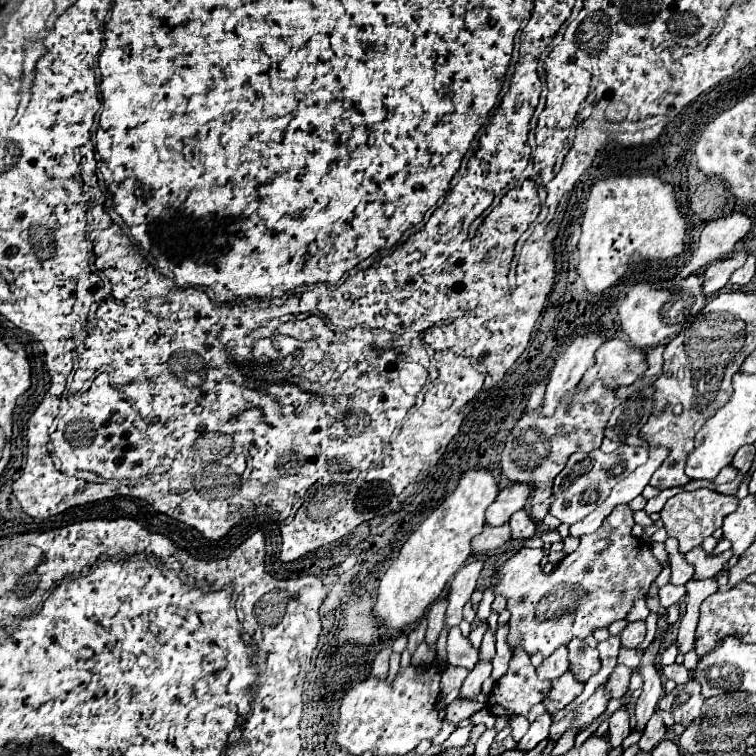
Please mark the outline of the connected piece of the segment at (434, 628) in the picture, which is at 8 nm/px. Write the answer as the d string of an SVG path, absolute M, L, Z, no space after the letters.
M439 599L439 601L435 601L435 603L431 605L431 609L429 609L429 613L427 613L427 623L429 623L429 627L427 627L425 641L427 641L429 645L433 645L433 643L437 641L443 625L445 625L445 609L447 609L447 599Z

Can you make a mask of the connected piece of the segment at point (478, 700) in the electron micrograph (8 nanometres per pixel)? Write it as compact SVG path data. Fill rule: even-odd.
M479 693L475 699L461 699L461 697L457 697L455 701L451 701L451 703L447 705L445 719L447 719L449 723L457 725L459 721L469 719L473 713L477 713L479 709L483 709L483 707L485 707L485 701L487 701L487 697L485 697L483 693Z

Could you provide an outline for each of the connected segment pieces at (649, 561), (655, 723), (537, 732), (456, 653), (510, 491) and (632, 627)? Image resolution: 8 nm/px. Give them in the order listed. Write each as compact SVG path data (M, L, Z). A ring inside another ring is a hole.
M619 505L595 533L581 537L577 551L567 555L551 575L541 571L543 548L519 549L509 561L505 561L497 571L501 573L501 579L495 587L495 595L505 595L507 609L511 611L509 645L523 645L529 655L541 653L543 657L549 657L557 647L567 645L571 639L585 639L593 633L593 629L609 627L613 621L625 619L633 601L645 597L649 585L661 573L661 565L653 557L651 545L631 535L633 525L635 521L631 507ZM563 587L579 591L579 595L575 595L575 603L571 603L563 615L555 615L555 619L539 619L539 615L535 615L535 611L539 611L539 603L543 603L547 595L563 591Z
M655 713L655 715L649 719L649 723L647 723L647 727L645 727L645 733L643 733L641 741L639 741L641 751L643 751L643 753L653 751L653 747L665 737L665 733L667 733L667 727L665 727L663 719Z
M549 713L539 715L539 717L531 723L531 727L529 727L529 731L523 735L523 739L519 741L519 749L521 749L521 751L531 751L531 749L537 747L543 739L547 739L547 731L549 731L551 723L553 723L553 719L551 719Z
M459 627L451 629L451 657L453 665L463 665L467 669L473 669L475 663L479 661L479 653L471 647L469 639L461 635Z
M513 483L511 487L501 489L497 499L487 509L487 525L495 527L507 523L513 513L525 507L529 495L531 495L531 487L523 483Z
M635 621L627 623L625 629L619 633L621 645L627 649L635 649L643 639L645 639L645 621Z

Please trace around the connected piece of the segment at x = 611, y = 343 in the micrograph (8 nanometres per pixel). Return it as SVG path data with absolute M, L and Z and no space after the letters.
M609 339L595 351L595 365L585 371L579 387L587 387L601 379L607 387L617 389L621 385L631 385L645 371L647 357L643 349L621 339Z

